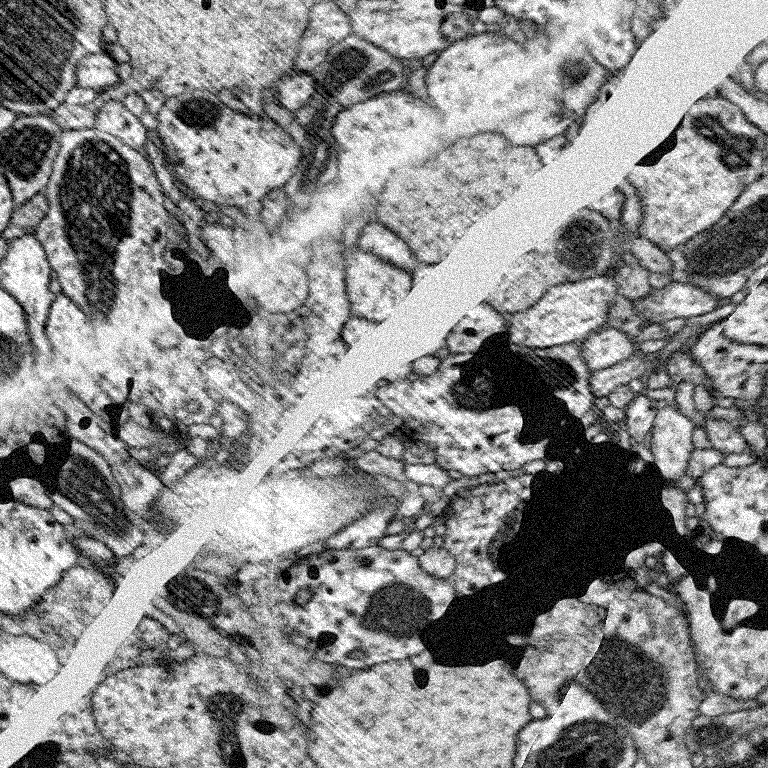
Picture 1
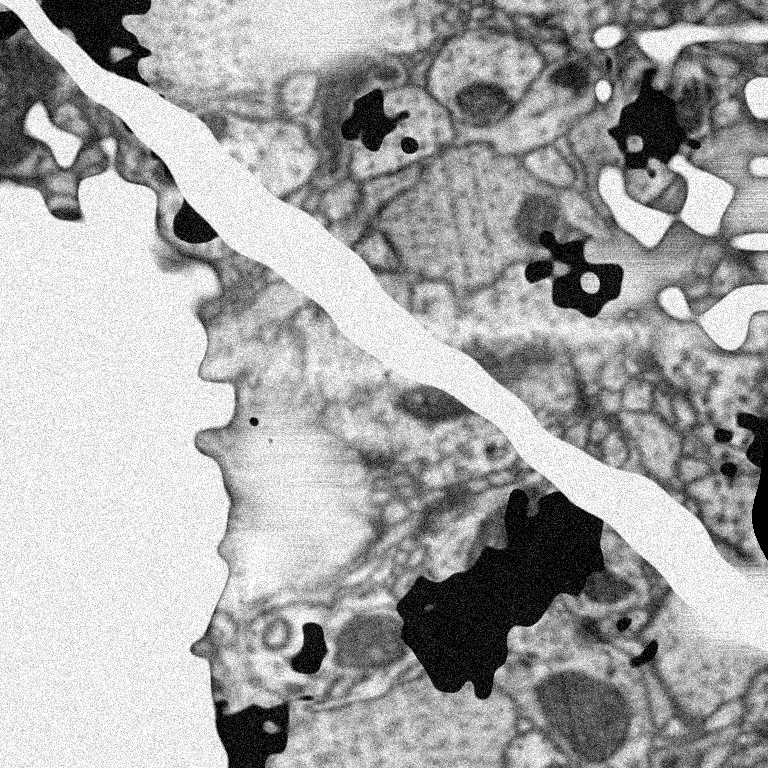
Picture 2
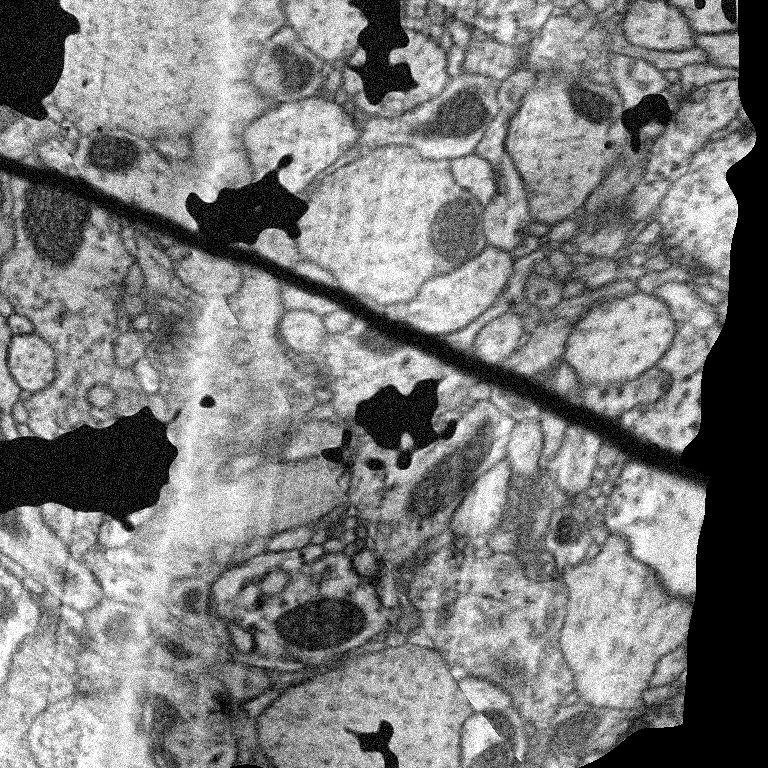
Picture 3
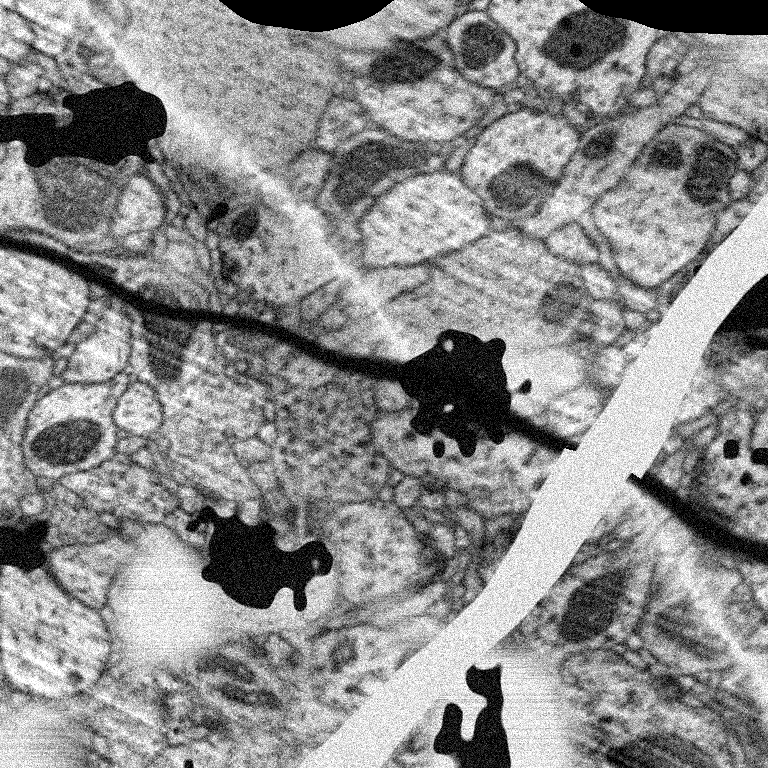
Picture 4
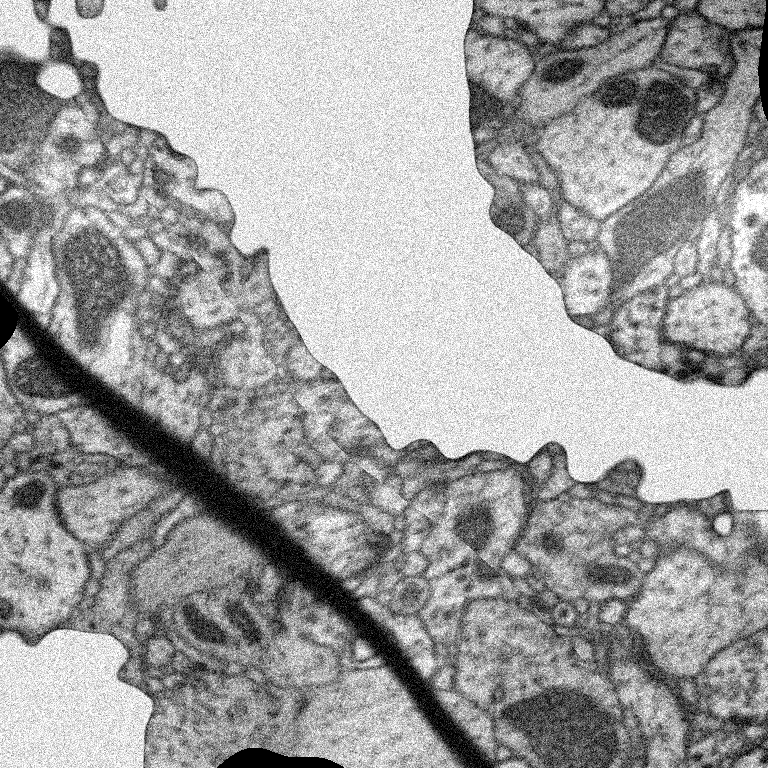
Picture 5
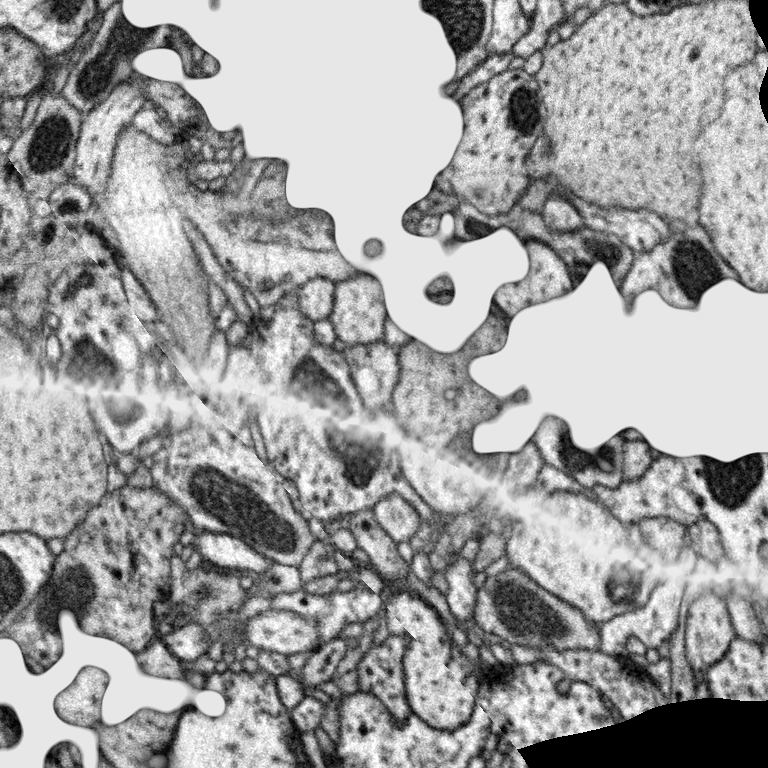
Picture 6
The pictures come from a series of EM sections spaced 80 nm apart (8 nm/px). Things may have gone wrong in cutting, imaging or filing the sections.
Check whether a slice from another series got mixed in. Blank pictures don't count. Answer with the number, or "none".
none

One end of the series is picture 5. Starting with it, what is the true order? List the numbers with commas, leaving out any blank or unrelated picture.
5, 4, 2, 1, 6, 3

